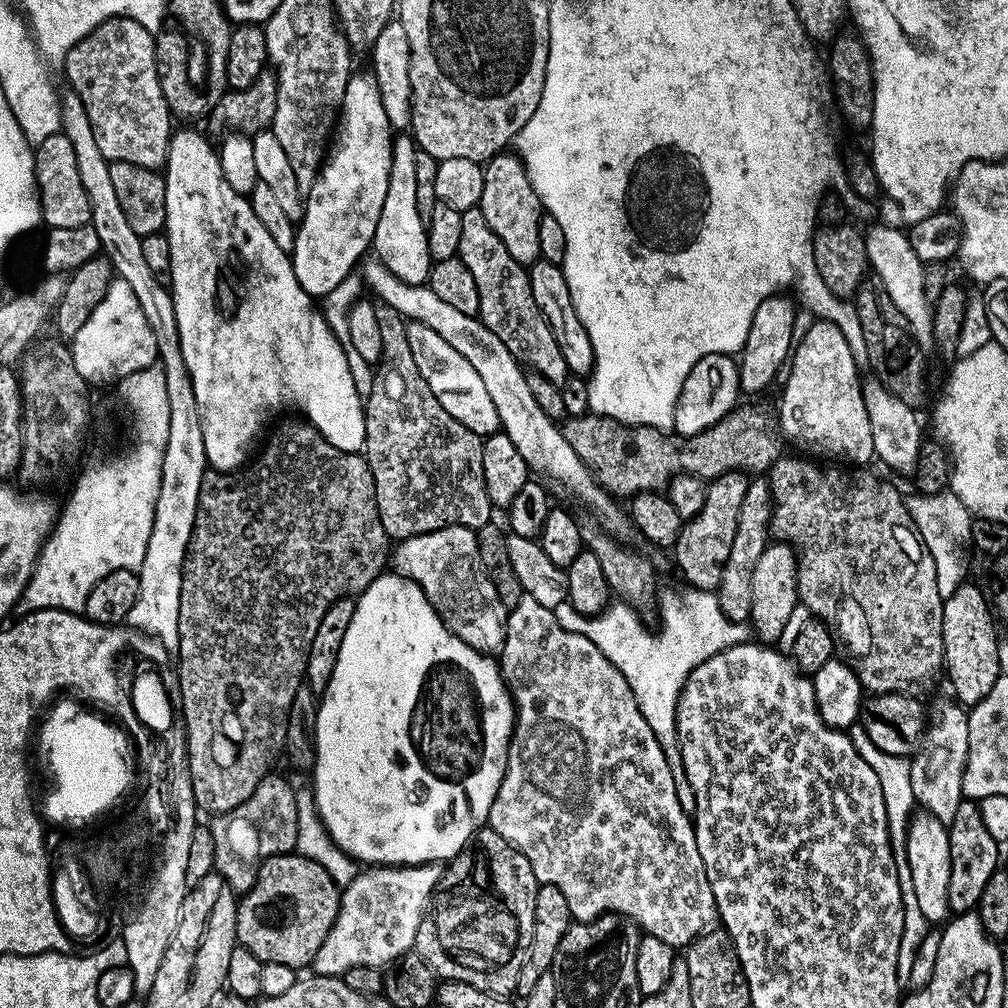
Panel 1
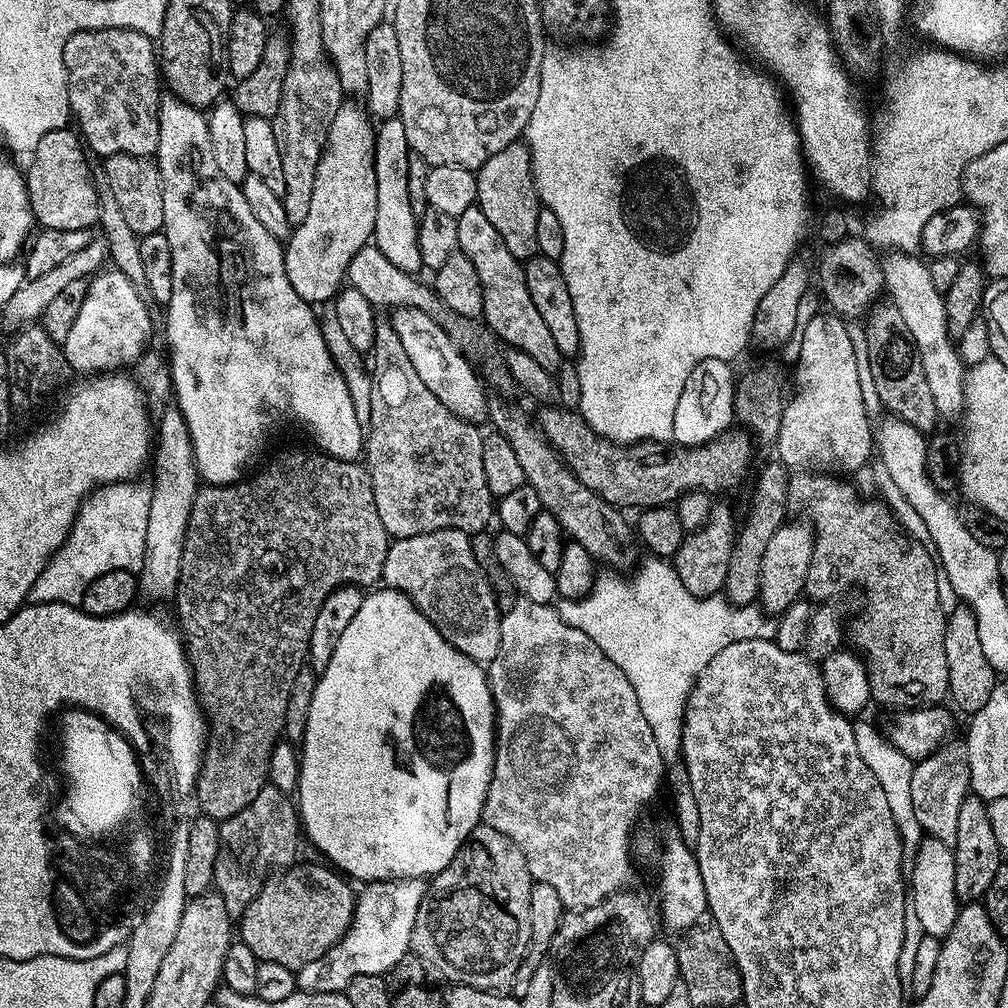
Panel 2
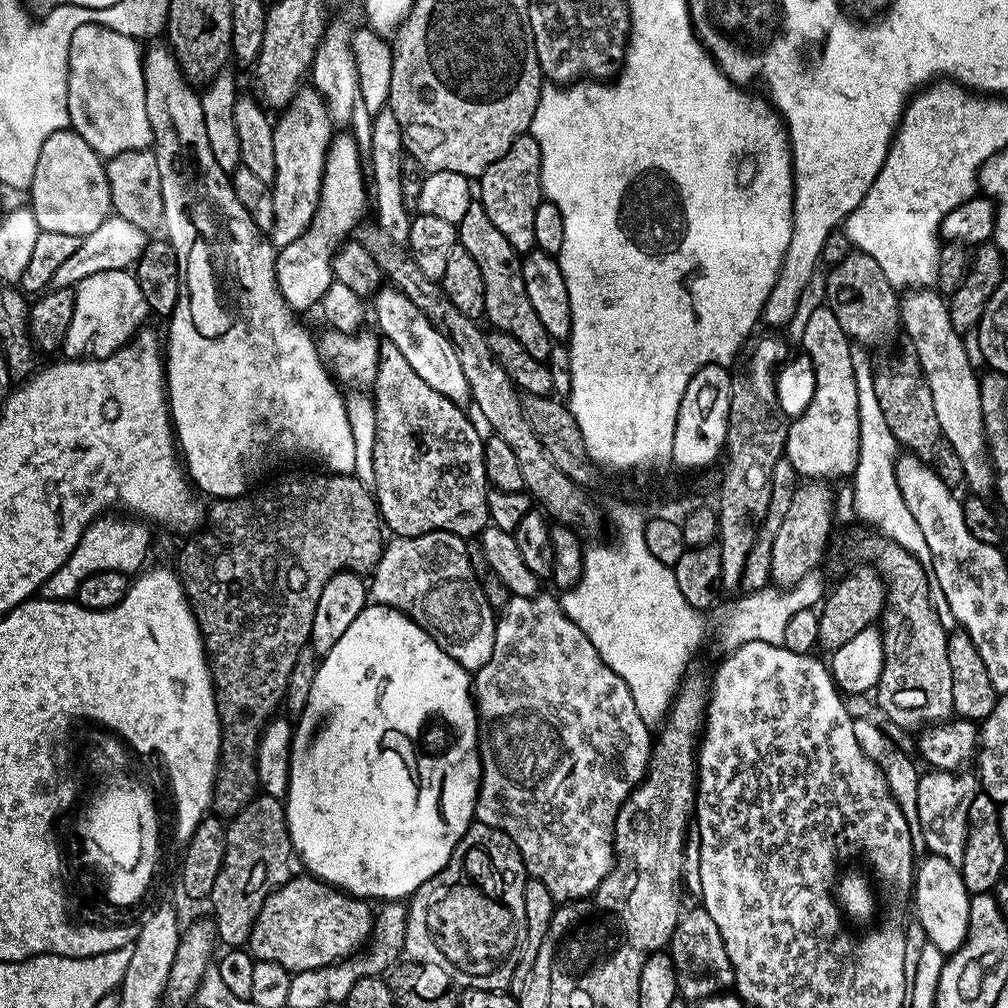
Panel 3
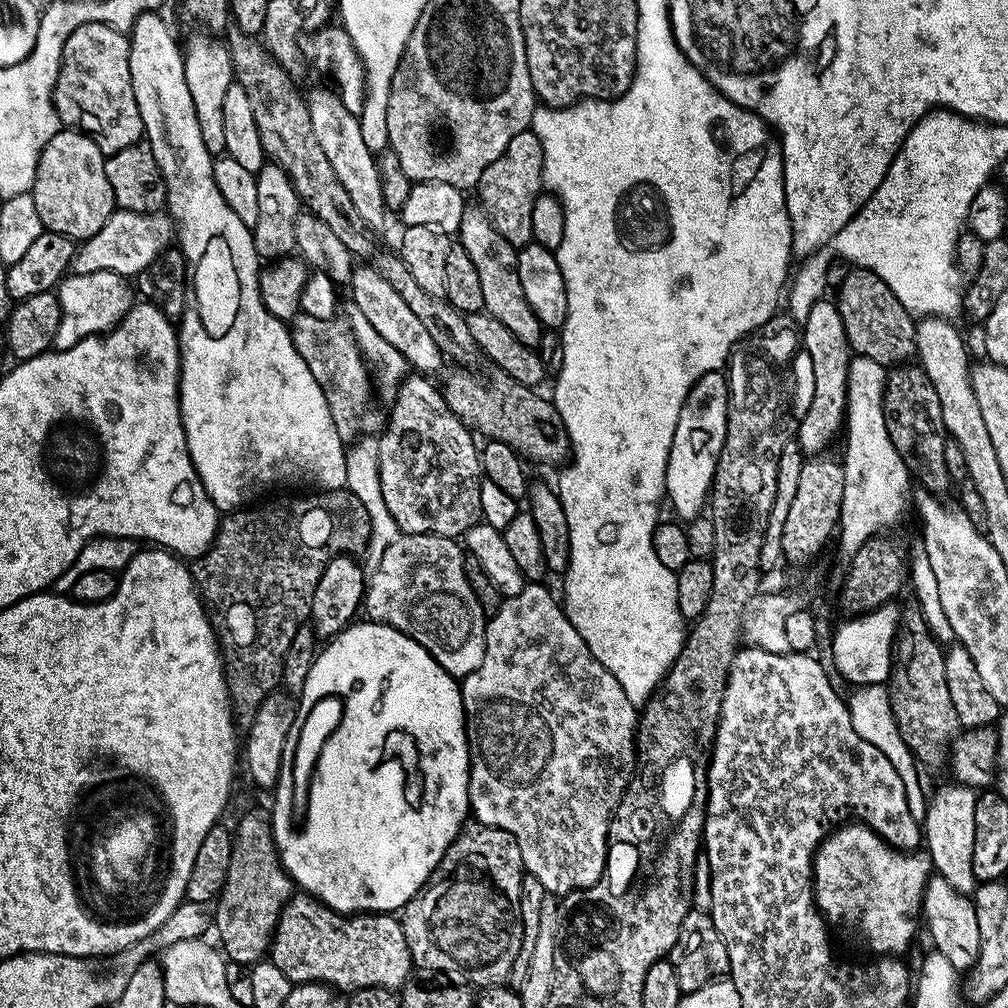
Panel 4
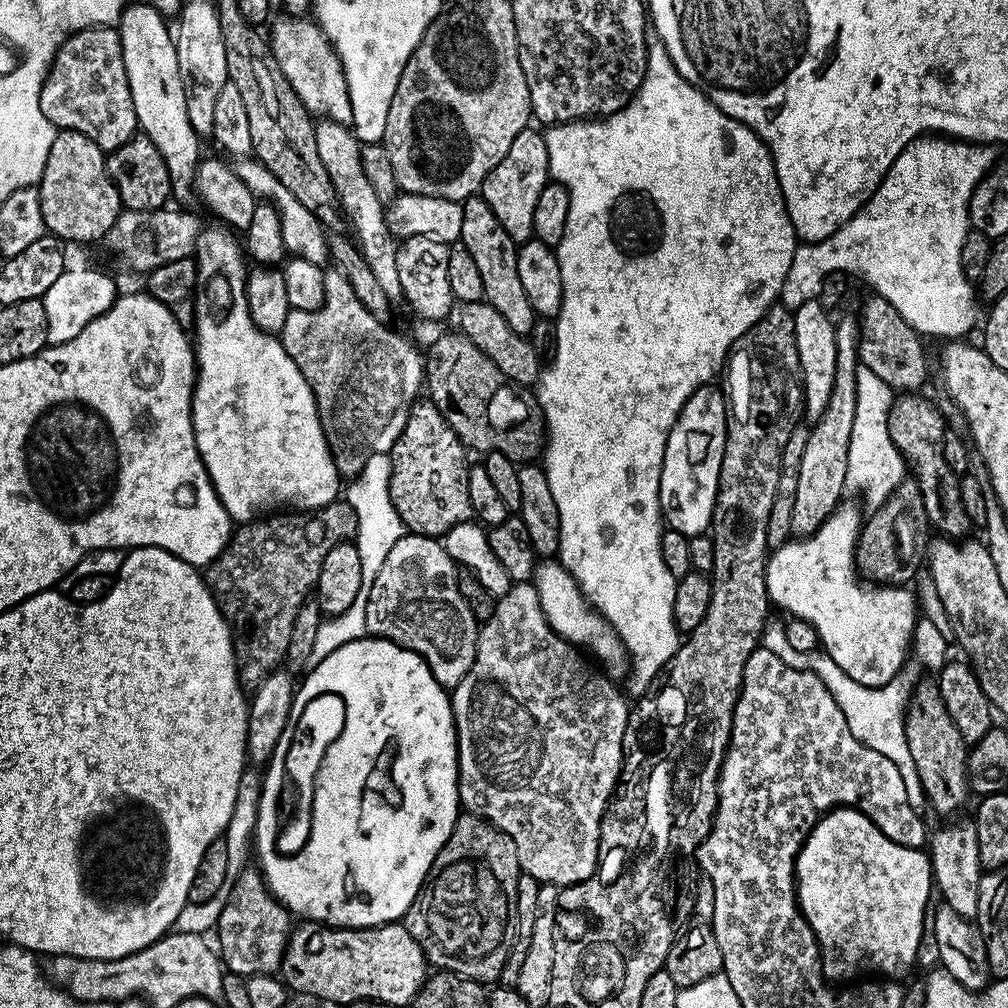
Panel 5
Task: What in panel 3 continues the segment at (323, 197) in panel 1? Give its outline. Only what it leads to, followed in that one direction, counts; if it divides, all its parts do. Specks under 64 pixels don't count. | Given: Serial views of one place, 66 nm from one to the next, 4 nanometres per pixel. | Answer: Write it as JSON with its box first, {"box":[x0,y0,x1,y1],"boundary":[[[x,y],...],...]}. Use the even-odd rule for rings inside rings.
{"box":[276,136,370,308],"boundary":[[[350,136],[333,137],[328,146],[328,153],[324,159],[324,177],[320,187],[320,201],[312,219],[312,228],[316,232],[316,245],[312,253],[304,252],[300,240],[290,242],[290,246],[279,249],[276,262],[276,284],[282,290],[292,288],[290,300],[293,305],[301,304],[308,308],[319,303],[322,293],[333,282],[332,262],[328,252],[328,240],[343,241],[365,219],[364,211],[369,211],[370,194],[364,190],[362,176],[366,174],[366,166],[360,162],[359,147],[355,139]],[[364,216],[364,217],[363,217]],[[349,231],[349,232],[348,232]],[[348,232],[348,234],[347,234]],[[345,235],[345,236],[344,236]],[[344,236],[344,237],[343,237]],[[296,303],[296,304],[295,304]]]}

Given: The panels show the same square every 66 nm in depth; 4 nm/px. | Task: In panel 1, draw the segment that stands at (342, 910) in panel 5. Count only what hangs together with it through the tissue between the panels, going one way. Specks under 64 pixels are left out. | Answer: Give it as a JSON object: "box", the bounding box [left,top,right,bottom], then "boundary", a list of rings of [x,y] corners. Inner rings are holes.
{"box":[310,570,516,866],"boundary":[[[395,570],[376,576],[356,600],[354,618],[350,618],[350,626],[342,638],[334,674],[328,679],[328,689],[319,697],[316,710],[316,762],[310,769],[310,789],[316,800],[316,812],[329,838],[364,866],[411,866],[453,860],[468,845],[472,835],[488,823],[490,806],[508,769],[508,747],[512,745],[515,726],[516,706],[504,684],[499,663],[491,655],[466,646],[462,638],[455,636],[409,576],[401,576]]]}

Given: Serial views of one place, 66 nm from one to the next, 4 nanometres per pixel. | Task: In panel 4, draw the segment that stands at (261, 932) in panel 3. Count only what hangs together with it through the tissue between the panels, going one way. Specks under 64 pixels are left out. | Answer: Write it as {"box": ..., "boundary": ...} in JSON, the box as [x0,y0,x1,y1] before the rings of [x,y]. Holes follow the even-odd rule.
{"box":[270,894,413,994],"boundary":[[[296,894],[280,911],[276,928],[272,932],[270,959],[293,986],[297,984],[327,984],[333,990],[341,988],[351,994],[360,988],[387,988],[399,990],[413,975],[412,955],[406,946],[406,934],[399,919],[392,914],[345,914],[327,908],[307,894]]]}

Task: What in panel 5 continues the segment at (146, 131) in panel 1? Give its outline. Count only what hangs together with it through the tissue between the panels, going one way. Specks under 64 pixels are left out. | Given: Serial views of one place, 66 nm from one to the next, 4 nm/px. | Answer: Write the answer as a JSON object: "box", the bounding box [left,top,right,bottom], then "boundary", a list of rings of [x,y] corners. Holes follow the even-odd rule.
{"box":[40,27,137,154],"boundary":[[[115,27],[83,28],[61,44],[40,91],[40,109],[56,129],[86,134],[105,154],[137,135],[134,98],[130,98],[120,34]]]}

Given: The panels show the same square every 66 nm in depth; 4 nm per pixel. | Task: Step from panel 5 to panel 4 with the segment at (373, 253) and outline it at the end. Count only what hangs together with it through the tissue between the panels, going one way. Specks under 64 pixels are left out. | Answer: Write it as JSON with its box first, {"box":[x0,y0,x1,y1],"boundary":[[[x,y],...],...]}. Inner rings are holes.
{"box":[307,88,384,230],"boundary":[[[316,88],[307,93],[308,109],[310,110],[310,126],[314,130],[314,138],[318,146],[326,154],[330,166],[334,166],[334,174],[338,174],[338,182],[350,194],[350,202],[362,214],[362,218],[374,230],[380,230],[384,224],[384,195],[380,181],[380,169],[373,149],[366,146],[366,138],[362,138],[360,121],[357,113],[350,111],[339,91],[328,88]]]}

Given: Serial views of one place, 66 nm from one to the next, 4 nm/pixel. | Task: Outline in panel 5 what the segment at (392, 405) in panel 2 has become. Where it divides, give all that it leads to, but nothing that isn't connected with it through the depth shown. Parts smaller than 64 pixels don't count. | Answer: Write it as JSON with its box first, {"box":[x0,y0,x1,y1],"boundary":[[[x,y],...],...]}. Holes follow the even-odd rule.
{"box":[388,400,472,538],"boundary":[[[420,400],[413,405],[407,424],[388,457],[392,472],[390,496],[405,529],[419,536],[440,538],[454,526],[472,520],[468,450],[442,418],[435,404]]]}

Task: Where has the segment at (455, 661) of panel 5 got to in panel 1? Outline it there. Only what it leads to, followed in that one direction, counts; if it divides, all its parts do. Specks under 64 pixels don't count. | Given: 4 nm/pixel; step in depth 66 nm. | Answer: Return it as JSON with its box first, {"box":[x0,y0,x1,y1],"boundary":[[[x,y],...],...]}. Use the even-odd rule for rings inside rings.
{"box":[390,525,509,654],"boundary":[[[454,525],[434,530],[432,533],[418,534],[408,540],[399,541],[391,553],[390,560],[395,571],[401,576],[409,576],[422,589],[430,606],[434,606],[434,610],[444,619],[446,627],[455,636],[462,638],[466,646],[485,654],[499,653],[504,644],[504,625],[508,623],[509,609],[502,606],[498,590],[494,590],[494,582],[490,582],[490,574],[482,562],[482,554],[478,554],[476,530]]]}

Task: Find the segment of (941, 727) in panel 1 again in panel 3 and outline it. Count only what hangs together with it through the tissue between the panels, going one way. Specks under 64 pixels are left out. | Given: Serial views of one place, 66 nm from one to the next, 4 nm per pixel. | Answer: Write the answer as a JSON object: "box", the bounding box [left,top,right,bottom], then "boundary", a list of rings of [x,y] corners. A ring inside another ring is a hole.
{"box":[918,770,978,866],"boundary":[[[928,770],[918,782],[918,826],[922,830],[924,848],[931,855],[946,858],[946,862],[957,866],[962,862],[962,854],[966,854],[968,811],[978,791],[977,777],[969,772]]]}

